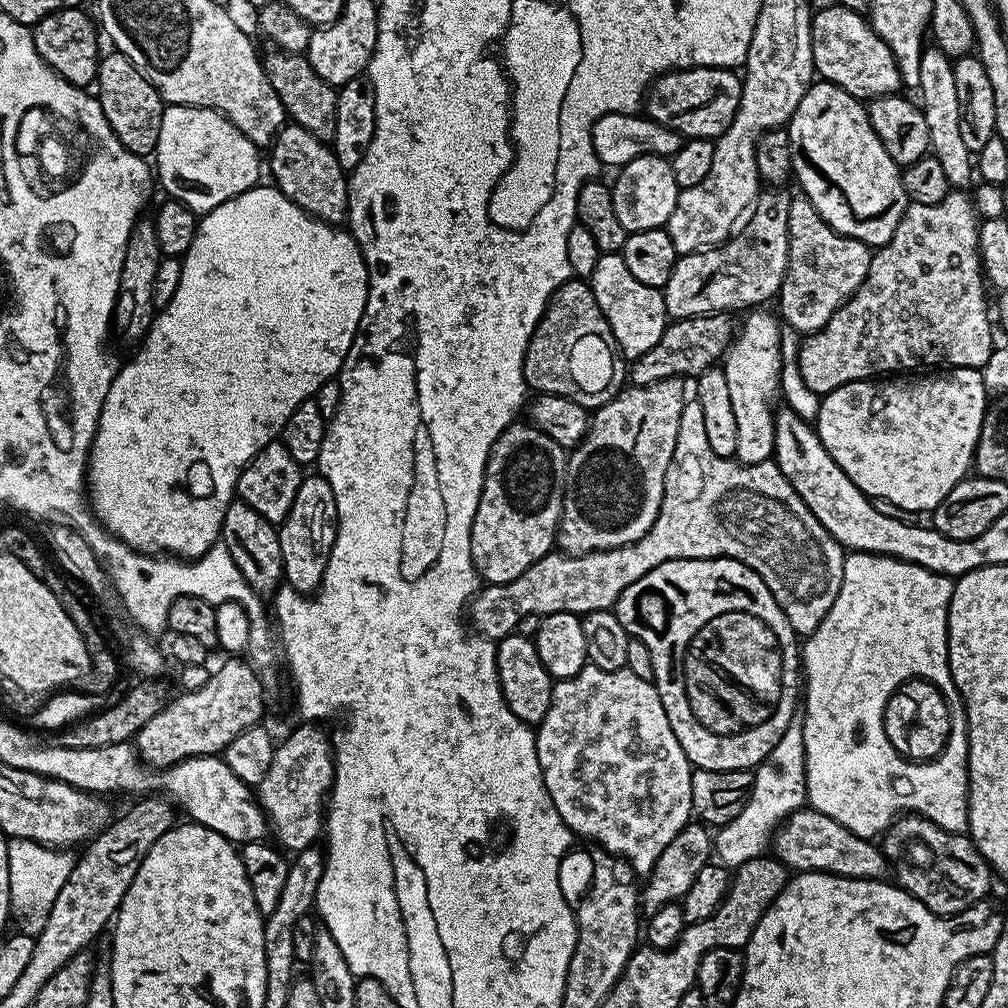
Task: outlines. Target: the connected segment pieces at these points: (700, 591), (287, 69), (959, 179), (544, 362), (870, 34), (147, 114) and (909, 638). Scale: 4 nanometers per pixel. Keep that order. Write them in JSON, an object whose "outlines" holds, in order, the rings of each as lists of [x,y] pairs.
{"outlines":[[[[729,556],[712,560],[664,560],[654,570],[642,574],[616,597],[614,611],[618,622],[626,626],[629,637],[638,639],[650,650],[654,666],[652,680],[662,698],[670,730],[682,746],[693,769],[745,770],[757,764],[774,750],[778,738],[794,719],[798,708],[798,680],[788,676],[792,668],[780,648],[759,648],[763,640],[772,640],[781,621],[772,620],[748,632],[748,611],[752,600],[772,600],[766,582],[750,566]]],[[[272,50],[268,57],[263,57],[262,63],[264,73],[270,78],[270,86],[274,86],[274,92],[282,102],[287,119],[310,130],[314,138],[332,141],[336,126],[337,89],[314,74],[314,66],[310,66],[307,55]]],[[[935,46],[925,47],[920,55],[918,70],[920,87],[918,100],[923,110],[923,117],[930,129],[931,153],[940,162],[951,187],[962,190],[974,178],[974,164],[970,162],[972,153],[962,139],[961,107],[958,106],[958,90],[954,81],[953,61],[942,54]]],[[[570,278],[554,292],[548,301],[547,310],[535,328],[527,344],[523,358],[523,378],[525,385],[537,395],[569,397],[584,408],[595,410],[610,401],[623,387],[626,380],[626,364],[616,347],[616,340],[598,306],[591,285],[580,278]]],[[[832,2],[829,8],[812,18],[812,66],[820,80],[828,80],[846,90],[861,102],[871,102],[877,96],[890,96],[902,88],[900,71],[894,54],[886,42],[872,29],[861,13]]],[[[112,50],[101,55],[100,69],[96,72],[98,81],[98,97],[102,106],[102,114],[106,114],[106,122],[110,122],[110,130],[134,154],[145,158],[151,157],[156,150],[158,130],[162,130],[162,114],[166,107],[158,90],[148,81],[143,72],[118,51]]],[[[848,552],[844,557],[844,573],[842,582],[838,590],[838,598],[834,598],[834,606],[822,618],[818,630],[803,641],[804,644],[804,680],[802,676],[802,719],[804,721],[804,745],[806,746],[806,790],[808,791],[807,803],[814,810],[834,818],[834,822],[842,822],[846,830],[850,830],[859,836],[869,838],[879,837],[892,827],[894,821],[901,814],[916,813],[934,821],[942,829],[953,834],[963,833],[968,826],[968,758],[969,758],[969,738],[968,719],[965,717],[963,705],[958,704],[955,708],[955,727],[952,734],[951,743],[947,744],[947,751],[938,762],[928,760],[925,762],[928,768],[921,765],[910,766],[904,761],[903,756],[899,756],[890,746],[890,738],[886,738],[884,729],[884,708],[888,704],[890,697],[896,693],[896,689],[907,680],[917,678],[937,681],[938,684],[945,685],[945,691],[950,696],[950,700],[959,701],[959,692],[954,686],[954,678],[950,674],[948,665],[948,607],[952,597],[952,586],[954,580],[951,576],[943,576],[937,572],[926,570],[917,564],[911,564],[905,560],[896,560],[893,556],[876,556],[872,552]]]]}

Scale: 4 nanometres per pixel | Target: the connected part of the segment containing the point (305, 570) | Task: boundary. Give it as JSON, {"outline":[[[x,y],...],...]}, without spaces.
{"outline":[[[319,474],[305,475],[298,486],[298,494],[294,494],[294,506],[290,506],[290,514],[284,523],[279,525],[280,545],[282,546],[282,566],[284,567],[284,580],[287,587],[301,594],[315,593],[322,578],[326,574],[328,559],[332,548],[336,545],[336,503],[334,490],[330,490],[330,482]]]}

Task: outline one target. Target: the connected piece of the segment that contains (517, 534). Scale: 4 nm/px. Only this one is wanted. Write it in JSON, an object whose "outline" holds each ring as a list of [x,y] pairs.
{"outline":[[[513,422],[488,451],[484,485],[470,534],[476,575],[488,584],[518,578],[553,551],[564,509],[564,471],[568,452],[531,423]]]}

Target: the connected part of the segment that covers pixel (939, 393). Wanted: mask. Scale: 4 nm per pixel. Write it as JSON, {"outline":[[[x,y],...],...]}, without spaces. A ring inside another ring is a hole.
{"outline":[[[948,368],[937,371],[935,374],[908,374],[903,378],[855,380],[846,386],[838,386],[838,390],[828,393],[821,399],[814,427],[820,436],[822,446],[826,446],[830,458],[834,458],[834,462],[838,462],[838,466],[842,466],[842,470],[848,475],[850,482],[854,482],[854,486],[858,486],[869,498],[894,502],[894,506],[898,506],[905,514],[912,514],[912,512],[928,514],[940,505],[942,498],[946,498],[946,494],[950,494],[950,490],[954,490],[954,486],[959,480],[963,480],[969,475],[974,464],[976,443],[982,430],[984,414],[990,407],[988,397],[990,397],[990,392],[984,385],[984,373],[978,368]]]}

